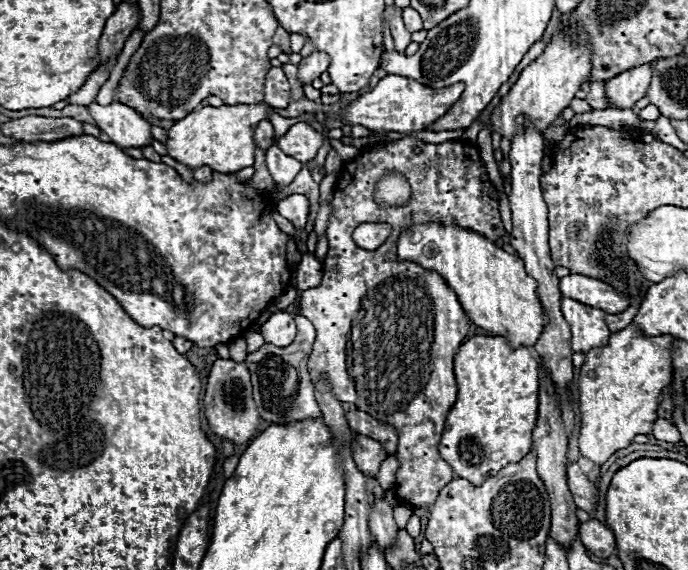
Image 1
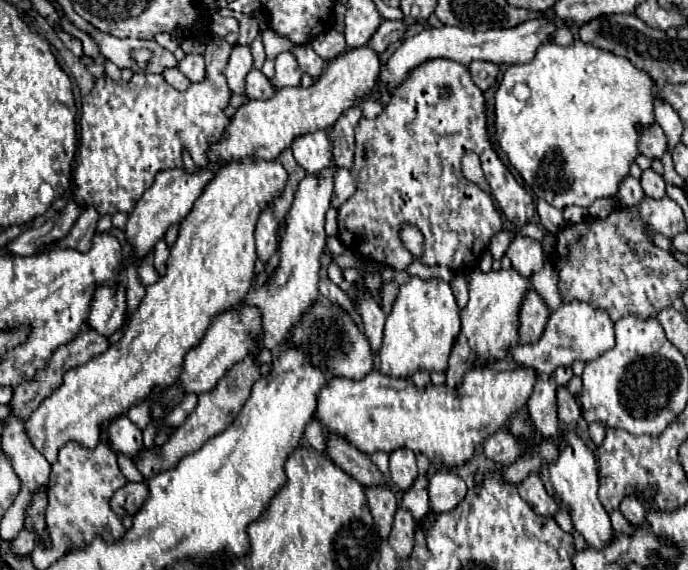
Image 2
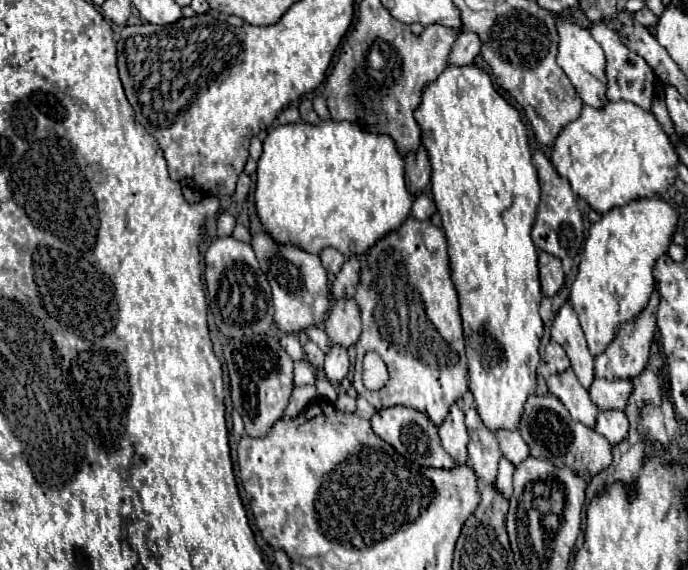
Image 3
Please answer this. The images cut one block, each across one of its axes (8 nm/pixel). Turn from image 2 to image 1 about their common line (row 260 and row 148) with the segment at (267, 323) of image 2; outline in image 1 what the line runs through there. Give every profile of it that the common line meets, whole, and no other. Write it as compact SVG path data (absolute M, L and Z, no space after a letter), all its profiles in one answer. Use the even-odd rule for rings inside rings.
M298 122L284 136L280 136L276 140L276 144L280 146L282 152L286 152L288 156L294 156L302 164L306 164L316 158L320 146L322 146L322 134L318 134L306 122Z

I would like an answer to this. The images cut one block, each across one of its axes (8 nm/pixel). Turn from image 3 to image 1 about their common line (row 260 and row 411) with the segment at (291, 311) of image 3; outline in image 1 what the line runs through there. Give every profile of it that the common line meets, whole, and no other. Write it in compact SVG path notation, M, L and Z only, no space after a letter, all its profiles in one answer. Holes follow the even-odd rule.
M296 316L296 324L298 324L298 336L290 346L278 348L274 344L264 344L258 352L248 354L248 358L246 358L248 370L252 374L254 400L256 400L258 412L270 424L284 426L284 424L300 422L306 418L322 416L318 402L314 400L314 386L312 386L308 370L306 370L306 362L308 362L308 354L312 350L314 338L316 338L316 330L314 330L312 322L306 320L304 316Z

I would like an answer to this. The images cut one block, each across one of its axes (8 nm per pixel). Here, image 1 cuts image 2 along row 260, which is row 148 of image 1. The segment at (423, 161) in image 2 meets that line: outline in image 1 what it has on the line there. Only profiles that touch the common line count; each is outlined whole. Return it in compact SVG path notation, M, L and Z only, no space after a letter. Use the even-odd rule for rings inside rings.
M402 138L388 146L362 150L354 160L348 160L344 164L340 172L340 180L336 184L336 192L332 200L334 214L326 230L330 250L324 260L322 284L314 290L304 290L300 296L300 314L306 316L318 330L312 348L312 358L308 358L308 372L312 382L316 384L326 376L334 396L340 402L356 404L358 410L370 414L372 418L384 424L394 426L398 432L396 456L400 468L396 472L396 482L398 482L396 496L400 498L402 504L410 504L416 508L432 506L438 492L454 480L452 468L440 458L438 444L446 424L446 414L454 406L458 394L456 378L452 370L454 354L458 352L462 340L466 338L470 322L456 294L448 288L446 282L442 282L442 278L436 272L424 270L416 262L396 260L396 240L404 228L430 220L442 224L456 224L460 228L474 230L490 240L496 240L506 234L498 212L498 200L500 200L498 192L490 184L486 168L480 162L480 154L472 144L464 146L460 140L450 140L442 144L424 144L416 138ZM414 146L420 146L422 154L414 154L412 152ZM388 170L400 170L404 172L406 178L410 178L412 198L410 204L406 204L404 208L380 208L372 198L376 182ZM364 222L384 222L392 226L392 234L380 248L362 250L354 244L352 232L358 224Z

